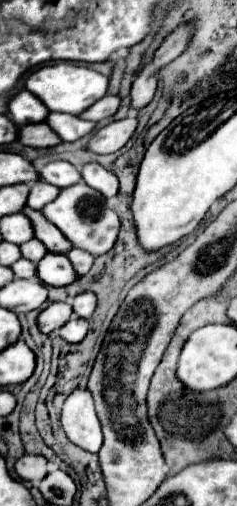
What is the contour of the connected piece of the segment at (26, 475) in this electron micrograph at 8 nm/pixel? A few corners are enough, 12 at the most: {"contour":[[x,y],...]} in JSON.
{"contour":[[24,455],[16,473],[24,481],[38,483],[48,473],[42,455]]}

